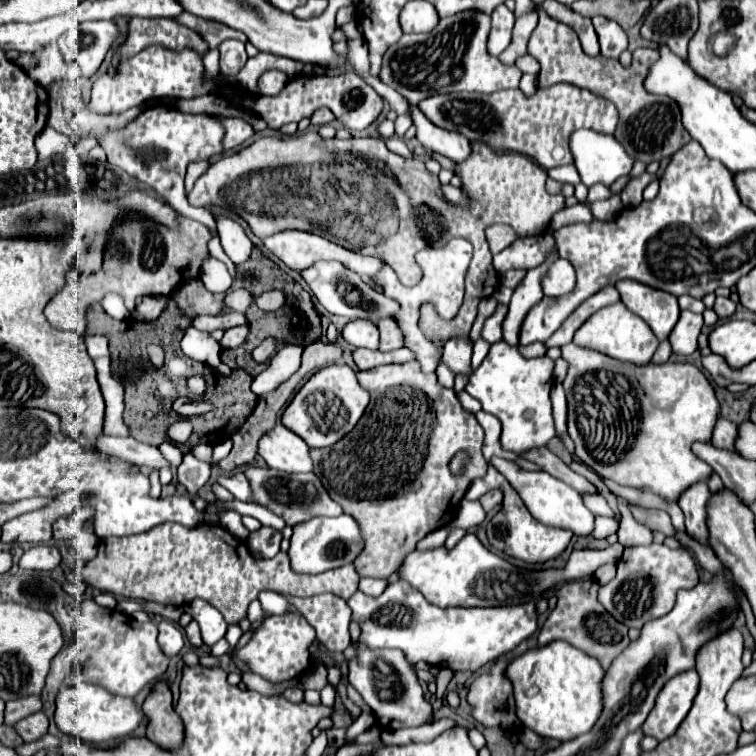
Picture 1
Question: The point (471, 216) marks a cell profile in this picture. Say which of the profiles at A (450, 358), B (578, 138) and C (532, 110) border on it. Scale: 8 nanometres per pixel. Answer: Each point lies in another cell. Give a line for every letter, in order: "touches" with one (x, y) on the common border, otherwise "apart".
A: touches (453, 339)
B: apart
C: touches (510, 151)

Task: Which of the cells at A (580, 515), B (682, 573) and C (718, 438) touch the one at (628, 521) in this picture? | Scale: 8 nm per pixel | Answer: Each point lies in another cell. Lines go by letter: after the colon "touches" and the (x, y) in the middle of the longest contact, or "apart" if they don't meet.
A: apart
B: touches (638, 545)
C: apart

